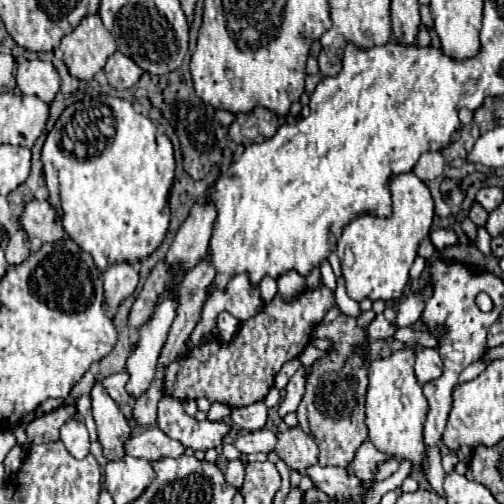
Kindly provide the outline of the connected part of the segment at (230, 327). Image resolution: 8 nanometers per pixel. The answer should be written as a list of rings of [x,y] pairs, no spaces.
[[[220,312],[218,318],[216,318],[216,324],[218,324],[218,332],[220,332],[222,342],[228,342],[228,340],[236,334],[240,320],[236,320],[236,318],[234,318],[232,314],[228,314],[228,312]]]

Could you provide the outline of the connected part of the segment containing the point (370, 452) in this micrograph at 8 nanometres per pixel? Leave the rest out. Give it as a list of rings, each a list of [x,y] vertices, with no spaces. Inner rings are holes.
[[[366,440],[364,444],[360,444],[360,448],[354,454],[354,460],[348,464],[348,472],[352,472],[352,476],[356,476],[358,480],[362,480],[364,488],[372,488],[376,484],[374,472],[380,464],[388,462],[392,456],[384,456],[384,452],[380,452],[370,440]]]

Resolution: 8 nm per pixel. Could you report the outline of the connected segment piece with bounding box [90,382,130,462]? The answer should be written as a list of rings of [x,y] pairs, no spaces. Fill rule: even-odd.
[[[100,382],[94,384],[92,392],[92,414],[98,428],[98,442],[106,460],[122,460],[126,456],[126,440],[130,438],[130,424],[120,412],[118,404],[104,392]]]

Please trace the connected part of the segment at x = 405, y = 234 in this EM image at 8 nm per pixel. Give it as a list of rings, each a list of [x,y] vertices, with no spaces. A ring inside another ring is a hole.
[[[412,172],[398,174],[390,182],[392,192],[392,216],[358,216],[350,224],[344,226],[344,232],[338,240],[338,257],[342,260],[342,274],[346,280],[348,296],[354,300],[370,298],[392,302],[398,300],[408,286],[408,270],[416,260],[416,252],[420,242],[428,236],[434,216],[434,200],[430,196],[428,186]],[[350,248],[354,254],[354,264],[346,266],[344,252]]]

